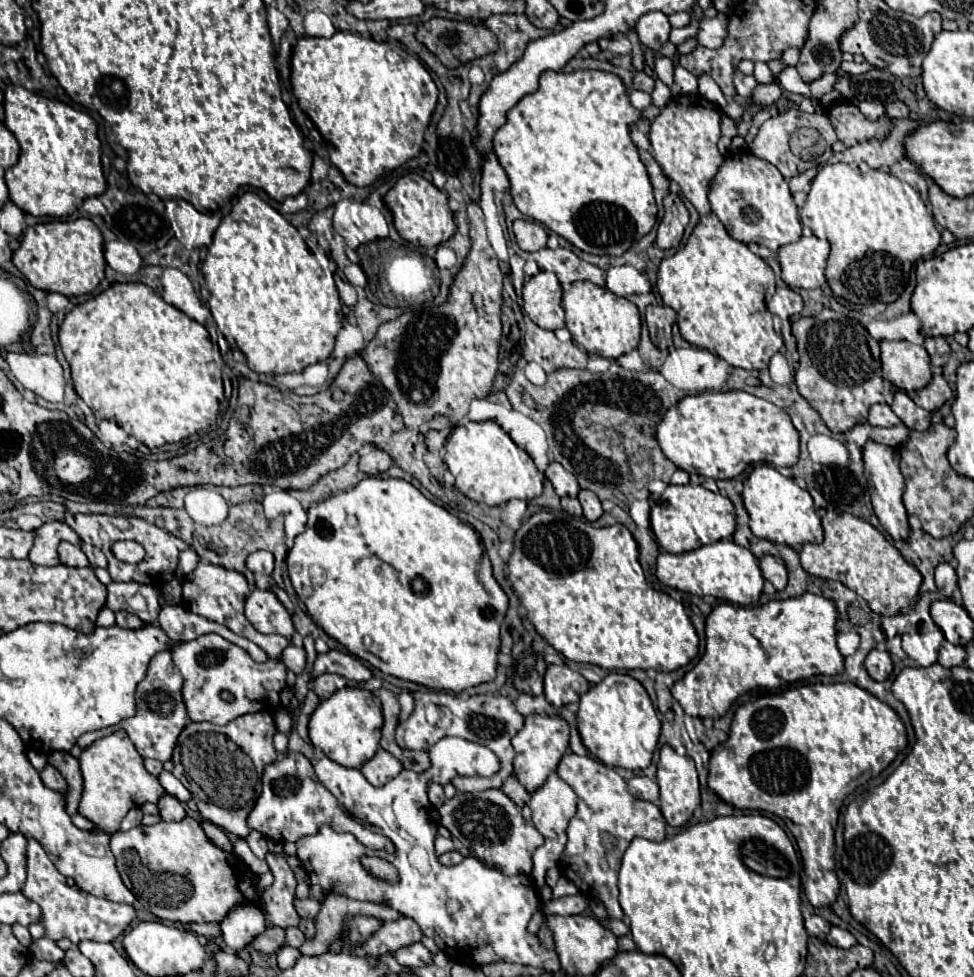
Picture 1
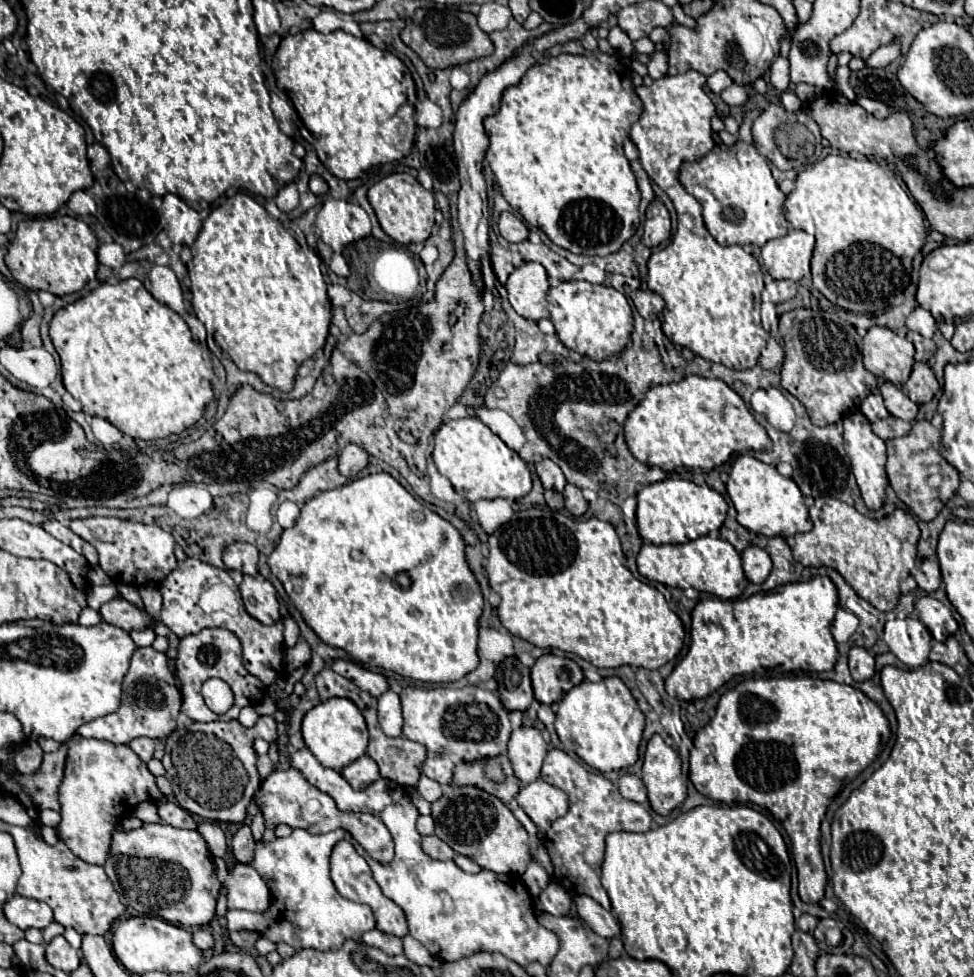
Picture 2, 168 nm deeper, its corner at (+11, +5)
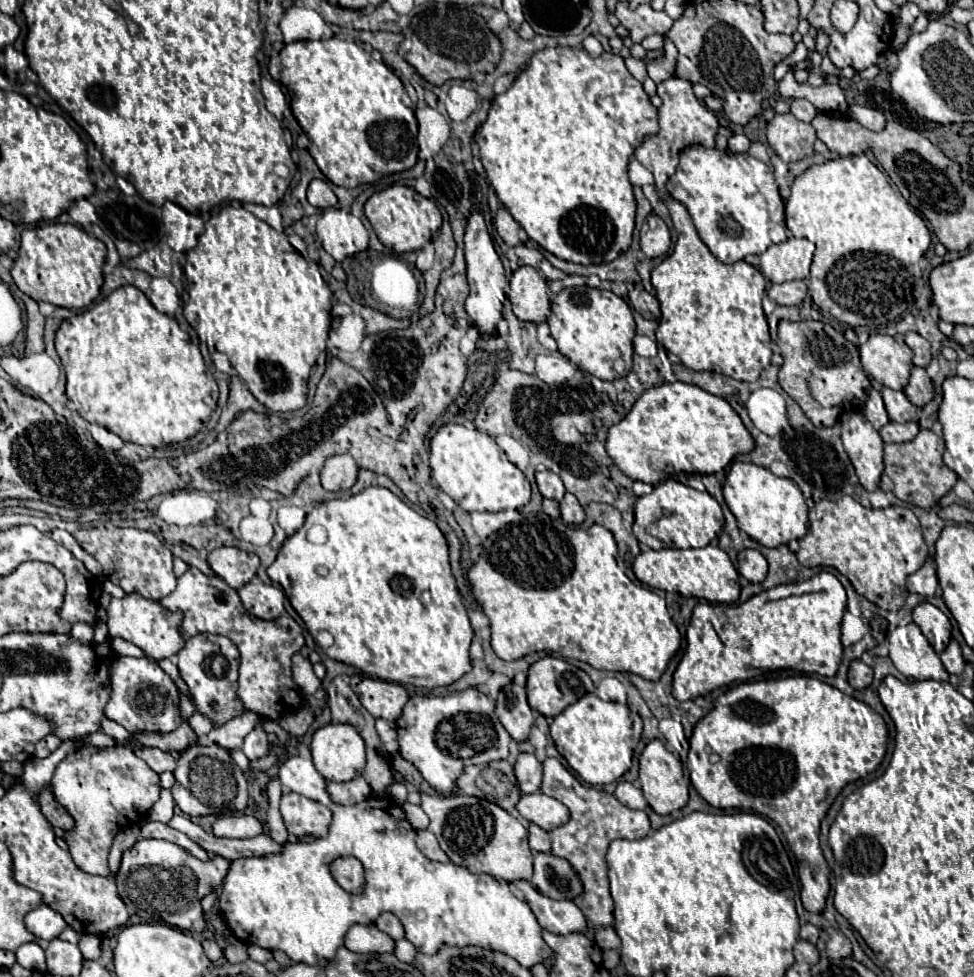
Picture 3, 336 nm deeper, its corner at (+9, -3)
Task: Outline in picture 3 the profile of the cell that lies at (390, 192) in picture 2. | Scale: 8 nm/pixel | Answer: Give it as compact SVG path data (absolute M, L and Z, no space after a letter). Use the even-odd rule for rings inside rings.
M392 185L384 191L374 193L366 201L364 213L366 213L368 221L372 223L378 239L396 253L422 249L432 239L434 229L440 227L440 223L442 223L442 215L440 215L440 209L436 207L436 203L432 199L422 197L420 193L416 193L416 189L406 187L406 185Z

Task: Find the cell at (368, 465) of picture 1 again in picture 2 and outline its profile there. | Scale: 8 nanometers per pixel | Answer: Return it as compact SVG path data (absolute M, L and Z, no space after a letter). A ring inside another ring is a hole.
M346 445L338 457L338 471L344 477L354 477L368 465L368 453L358 445Z

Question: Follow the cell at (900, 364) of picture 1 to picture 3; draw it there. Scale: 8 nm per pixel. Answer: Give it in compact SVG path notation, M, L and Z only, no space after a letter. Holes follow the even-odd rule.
M870 335L864 345L860 345L860 361L868 377L890 389L904 389L908 385L912 367L912 349L904 341L896 341L890 335Z

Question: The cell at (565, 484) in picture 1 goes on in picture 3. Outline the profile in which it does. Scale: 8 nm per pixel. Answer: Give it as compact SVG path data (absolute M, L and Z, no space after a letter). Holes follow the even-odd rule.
M552 471L536 473L536 483L538 483L538 489L540 489L542 497L562 501L562 497L564 497L564 483L562 483L562 479L556 473L552 473Z

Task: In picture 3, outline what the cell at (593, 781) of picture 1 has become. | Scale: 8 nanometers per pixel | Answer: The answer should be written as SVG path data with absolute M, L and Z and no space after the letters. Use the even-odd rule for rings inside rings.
M548 757L544 763L544 779L542 779L542 793L562 801L570 809L570 821L552 829L552 855L566 859L574 873L580 877L584 893L574 899L574 903L582 909L590 925L612 925L614 923L614 903L608 889L608 875L606 875L606 849L614 839L642 839L650 833L650 819L646 811L634 811L624 807L614 795L604 791L596 791L594 787L584 787L558 759Z

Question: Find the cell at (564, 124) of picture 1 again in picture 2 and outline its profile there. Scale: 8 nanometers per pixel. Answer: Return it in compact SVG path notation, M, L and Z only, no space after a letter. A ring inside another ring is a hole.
M592 51L590 55L572 55L572 53L560 53L558 57L550 57L544 63L532 65L526 75L520 79L518 85L510 85L504 89L502 93L502 101L500 101L500 111L496 115L490 115L484 119L484 129L488 133L490 139L490 147L486 151L486 163L490 165L490 169L496 175L496 181L500 185L500 191L504 195L504 199L512 205L512 209L516 209L526 223L540 227L548 239L552 243L556 243L562 249L568 249L572 253L580 253L580 255L610 255L616 253L636 231L636 227L640 225L640 215L638 215L638 203L640 203L640 193L638 193L638 185L634 179L634 173L630 169L630 163L624 157L624 139L630 133L630 127L640 119L642 115L642 101L634 91L634 83L630 79L630 73L626 69L626 79L624 79L624 69L622 69L622 61L616 55L606 55L602 51Z

